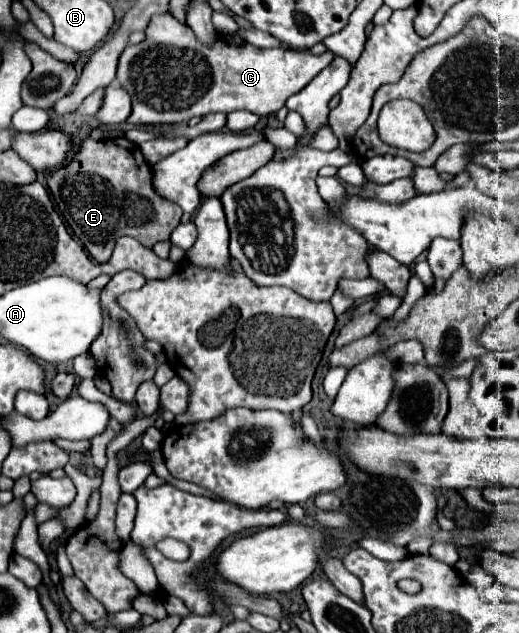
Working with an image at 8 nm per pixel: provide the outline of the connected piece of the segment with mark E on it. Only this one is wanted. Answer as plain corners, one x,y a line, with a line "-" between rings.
83,139
73,159
51,171
47,187
75,237
83,241
93,259
105,263
113,253
113,241
117,237
135,237
151,249
159,241
169,241
173,229
179,225
183,215
181,207
159,197
151,179
151,167
143,159
139,147
129,139

